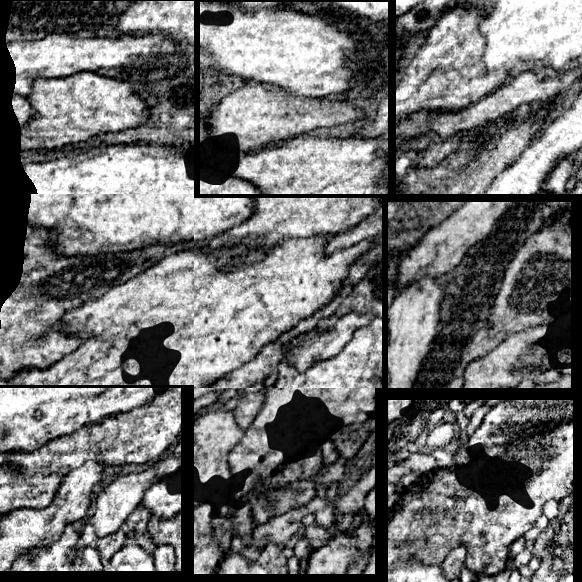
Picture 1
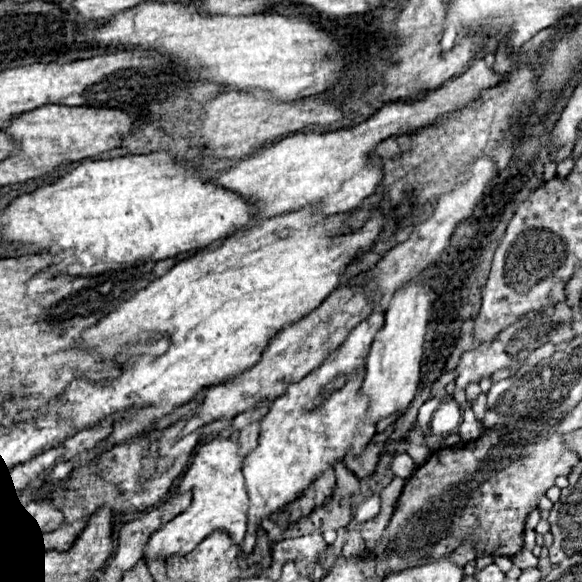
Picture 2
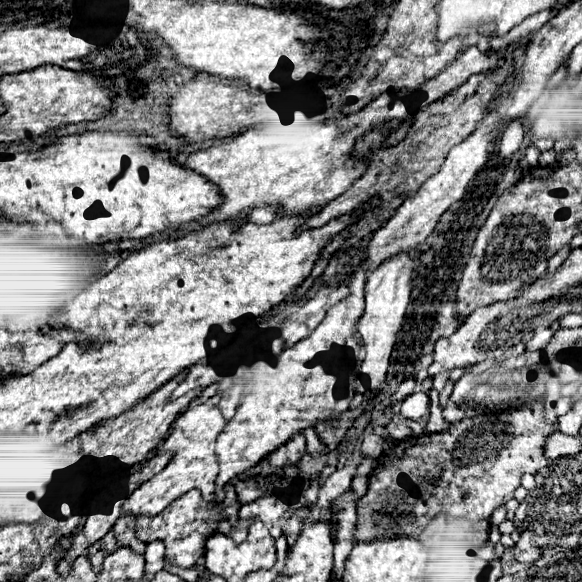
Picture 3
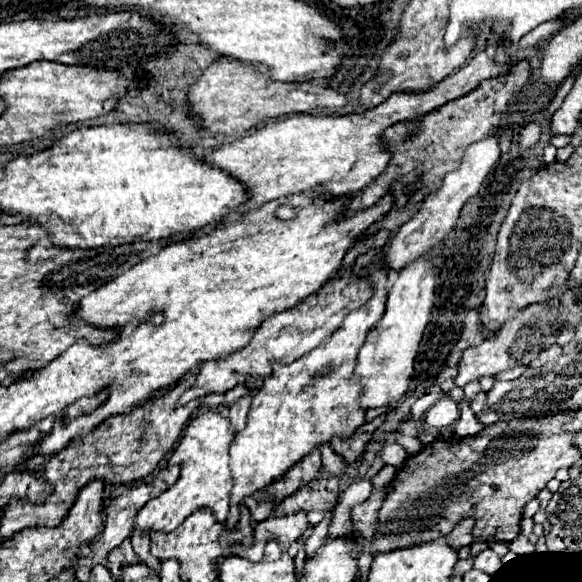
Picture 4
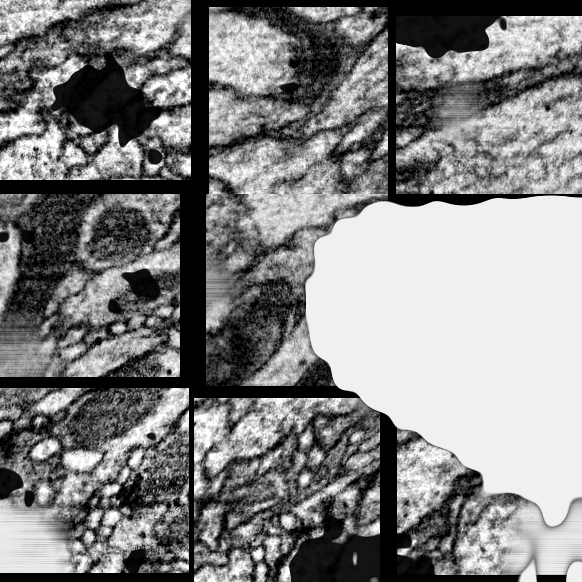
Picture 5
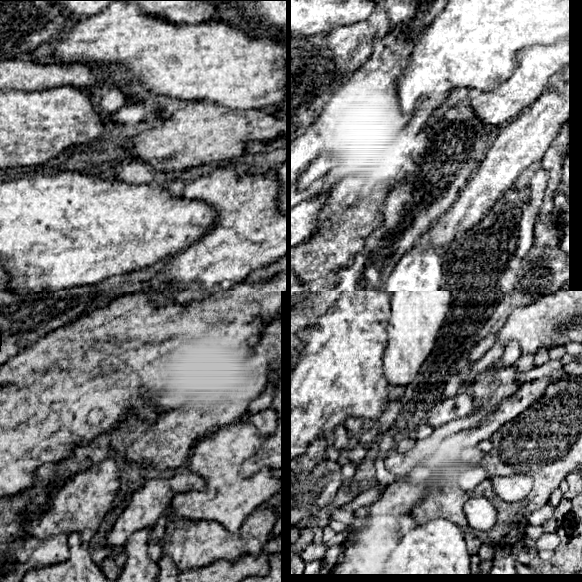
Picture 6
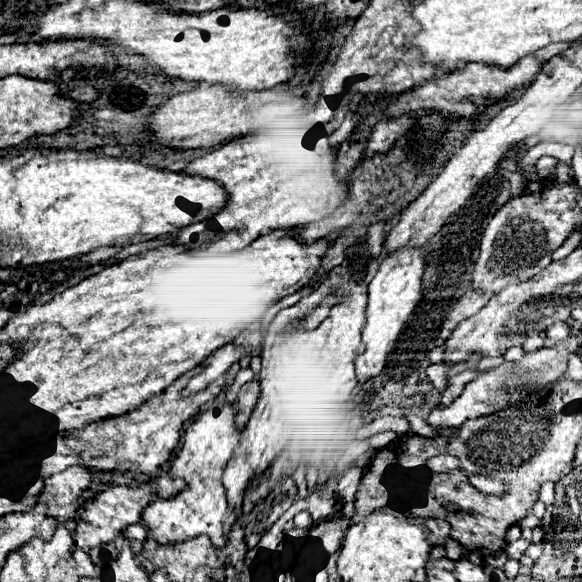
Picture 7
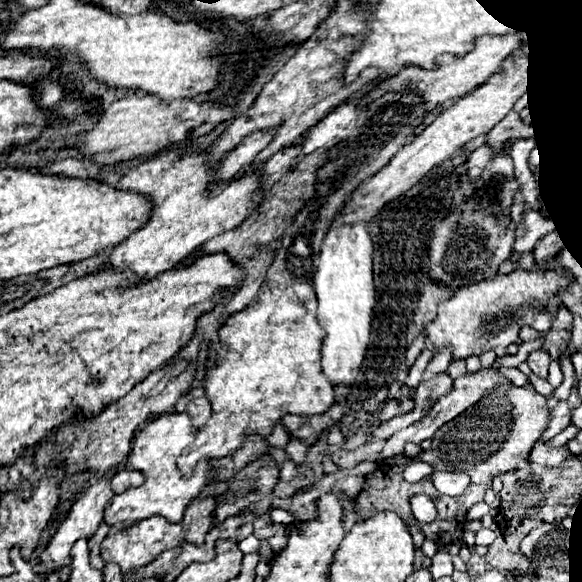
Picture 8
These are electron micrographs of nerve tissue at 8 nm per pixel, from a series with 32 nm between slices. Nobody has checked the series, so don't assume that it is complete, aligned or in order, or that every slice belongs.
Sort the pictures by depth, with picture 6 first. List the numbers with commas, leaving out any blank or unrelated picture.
6, 8, 5, 7, 1, 3, 4, 2

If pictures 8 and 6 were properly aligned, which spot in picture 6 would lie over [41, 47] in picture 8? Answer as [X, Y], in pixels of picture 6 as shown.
[100, 55]

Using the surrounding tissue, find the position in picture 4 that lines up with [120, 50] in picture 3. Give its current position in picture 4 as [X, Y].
[120, 39]

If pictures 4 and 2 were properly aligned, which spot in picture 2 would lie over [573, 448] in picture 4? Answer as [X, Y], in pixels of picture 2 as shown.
[572, 450]

